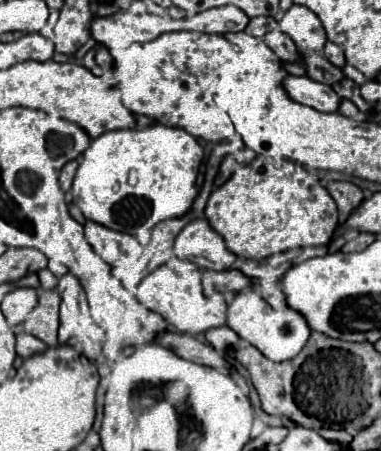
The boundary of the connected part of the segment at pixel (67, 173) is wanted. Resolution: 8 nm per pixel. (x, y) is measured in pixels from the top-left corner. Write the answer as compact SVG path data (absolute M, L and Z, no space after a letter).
M72 161L72 163L68 163L68 165L62 169L62 173L60 173L60 185L62 185L64 191L72 185L72 179L74 179L74 171L76 171L76 167L78 167L78 163Z

